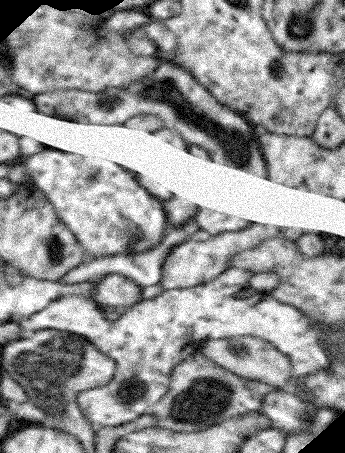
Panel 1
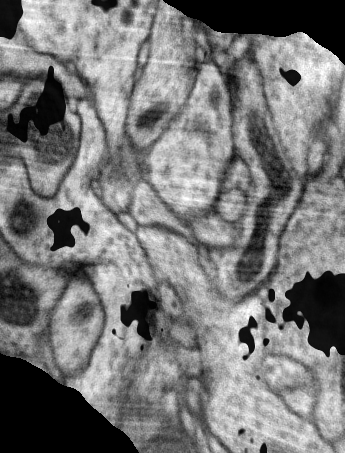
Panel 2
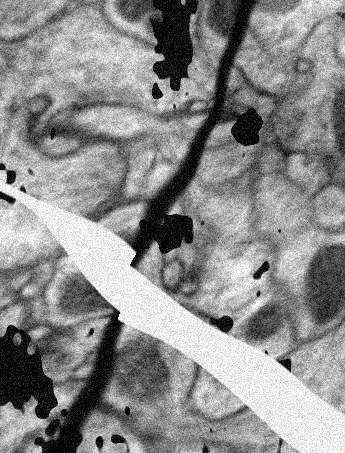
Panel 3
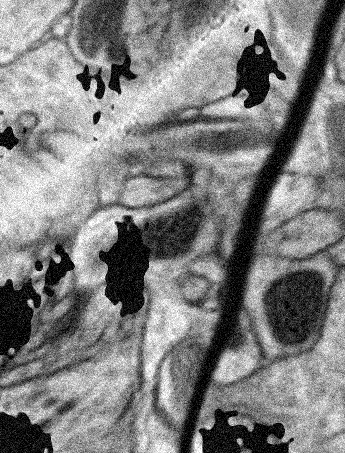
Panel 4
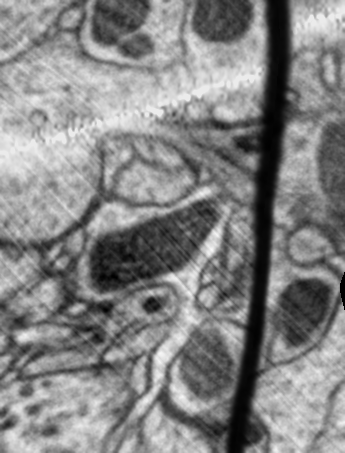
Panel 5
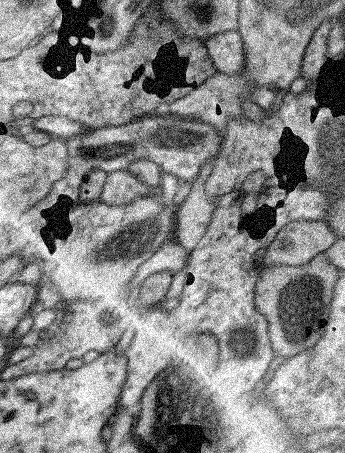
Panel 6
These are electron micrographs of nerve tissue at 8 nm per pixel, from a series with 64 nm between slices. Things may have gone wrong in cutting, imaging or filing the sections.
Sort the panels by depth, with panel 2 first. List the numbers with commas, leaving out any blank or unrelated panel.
2, 1, 6, 4, 3, 5

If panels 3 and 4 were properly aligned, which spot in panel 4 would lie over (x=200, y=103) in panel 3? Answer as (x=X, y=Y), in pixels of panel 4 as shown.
(x=191, y=110)

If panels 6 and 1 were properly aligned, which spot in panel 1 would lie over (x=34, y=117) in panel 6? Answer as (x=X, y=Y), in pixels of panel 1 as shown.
(x=165, y=27)

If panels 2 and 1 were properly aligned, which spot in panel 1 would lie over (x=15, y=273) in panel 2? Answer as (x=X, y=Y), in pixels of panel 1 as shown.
(x=178, y=396)

